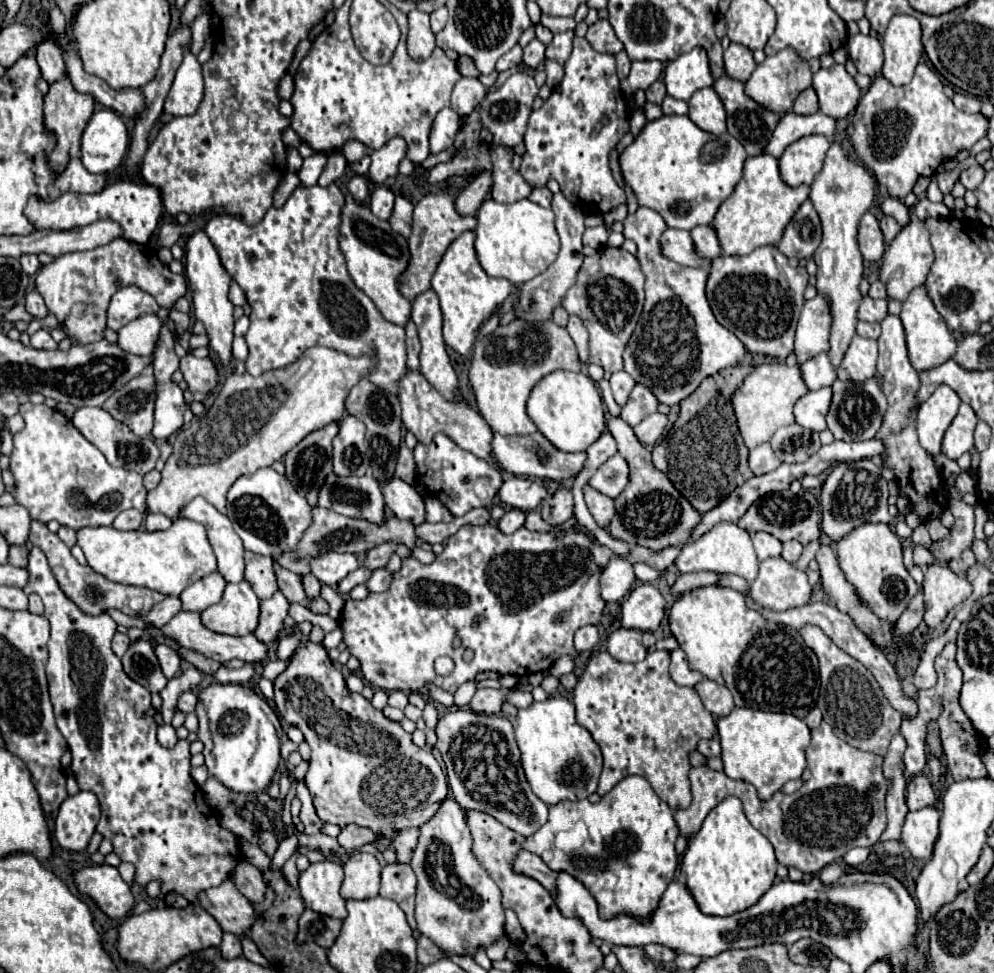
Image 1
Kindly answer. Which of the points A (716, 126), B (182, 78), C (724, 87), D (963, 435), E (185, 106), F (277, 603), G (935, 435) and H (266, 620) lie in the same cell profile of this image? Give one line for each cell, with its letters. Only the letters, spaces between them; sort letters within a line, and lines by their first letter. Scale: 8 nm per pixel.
A
B E
C
D
F H
G

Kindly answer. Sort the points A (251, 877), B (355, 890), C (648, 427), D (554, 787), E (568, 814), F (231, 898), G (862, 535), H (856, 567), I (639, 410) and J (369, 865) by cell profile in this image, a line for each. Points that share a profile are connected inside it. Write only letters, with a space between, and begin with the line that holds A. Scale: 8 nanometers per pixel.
A
B J
C
D
E
F
G H
I

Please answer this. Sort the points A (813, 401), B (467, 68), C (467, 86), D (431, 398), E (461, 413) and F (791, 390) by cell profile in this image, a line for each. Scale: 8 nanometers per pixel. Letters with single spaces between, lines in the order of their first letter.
A
B
C
D E
F

